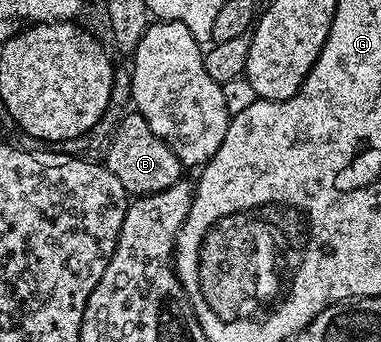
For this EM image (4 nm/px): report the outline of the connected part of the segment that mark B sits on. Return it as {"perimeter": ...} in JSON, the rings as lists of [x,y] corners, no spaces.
{"perimeter":[[[133,110],[130,113],[130,116],[118,122],[103,163],[111,170],[111,174],[115,174],[115,178],[119,178],[119,182],[123,182],[130,197],[159,194],[159,190],[167,190],[167,186],[175,186],[175,182],[182,179],[183,165],[177,155],[155,134],[155,130],[151,130],[140,112]]]}

